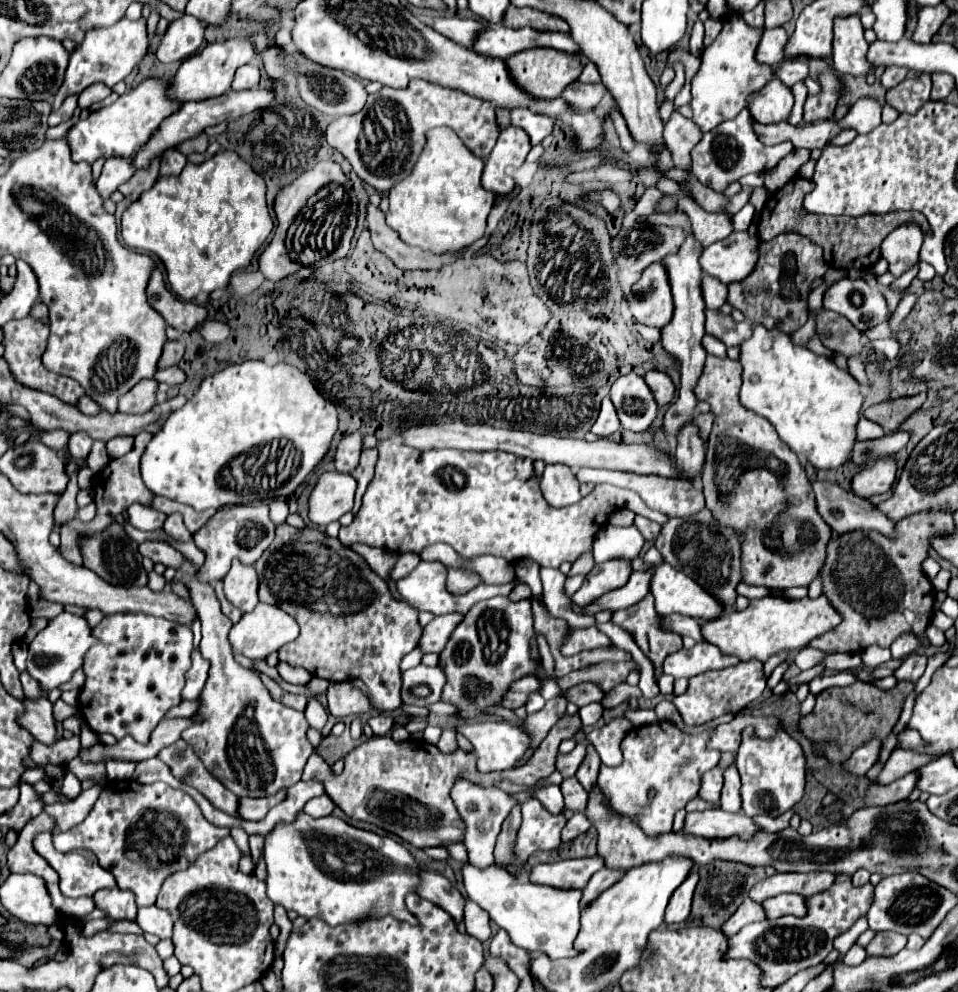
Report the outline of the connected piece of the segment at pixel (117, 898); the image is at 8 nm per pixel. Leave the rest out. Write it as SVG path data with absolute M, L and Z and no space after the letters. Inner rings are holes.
M102 889L94 895L94 903L114 921L136 921L136 903L130 891Z

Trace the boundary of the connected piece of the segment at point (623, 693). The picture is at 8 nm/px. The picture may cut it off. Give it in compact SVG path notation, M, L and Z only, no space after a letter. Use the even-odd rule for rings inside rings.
M620 683L618 687L614 687L612 691L608 691L606 695L604 695L604 699L602 699L602 705L604 707L616 707L616 705L620 705L620 703L624 703L624 701L628 701L628 697L641 697L641 691L638 686L631 686L628 683Z

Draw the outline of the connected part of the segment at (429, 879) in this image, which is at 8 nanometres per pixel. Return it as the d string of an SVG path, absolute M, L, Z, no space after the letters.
M424 873L422 875L422 885L418 889L418 895L422 899L428 899L442 907L446 913L454 917L456 923L464 921L464 895L440 873Z

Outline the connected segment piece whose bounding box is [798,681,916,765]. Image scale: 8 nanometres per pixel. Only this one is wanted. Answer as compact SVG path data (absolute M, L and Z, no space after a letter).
M900 681L898 687L894 687L890 691L882 691L882 689L874 687L872 683L830 687L826 691L818 693L814 711L800 719L798 729L806 739L822 745L824 755L832 765L840 765L846 759L850 759L850 755L858 747L868 743L870 739L876 737L876 739L884 741L892 733L892 727L900 719L904 701L914 691L914 687L916 685L910 681Z

